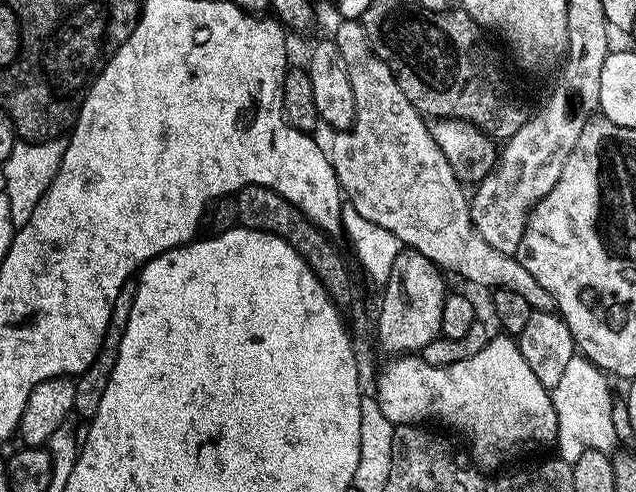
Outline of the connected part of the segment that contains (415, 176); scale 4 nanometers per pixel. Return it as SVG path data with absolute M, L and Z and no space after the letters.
M340 21L337 24L334 40L338 52L342 53L351 88L354 89L354 100L357 101L352 127L348 130L337 130L332 135L334 137L332 147L330 146L332 167L336 170L340 190L346 196L347 202L354 209L358 209L358 213L362 213L366 221L374 221L374 225L390 229L390 233L398 237L400 244L422 253L422 257L436 264L441 272L449 276L457 275L468 283L477 283L480 287L488 287L487 289L514 289L514 293L530 301L533 311L552 311L552 295L546 293L546 289L542 289L538 281L534 281L534 277L522 266L519 258L516 255L498 253L498 249L486 245L486 241L482 241L482 237L474 229L468 208L470 199L466 191L464 195L465 184L457 179L442 149L438 149L425 116L416 111L410 101L406 101L406 93L398 89L394 73L390 73L390 69L374 53L366 37L366 29L359 21Z

